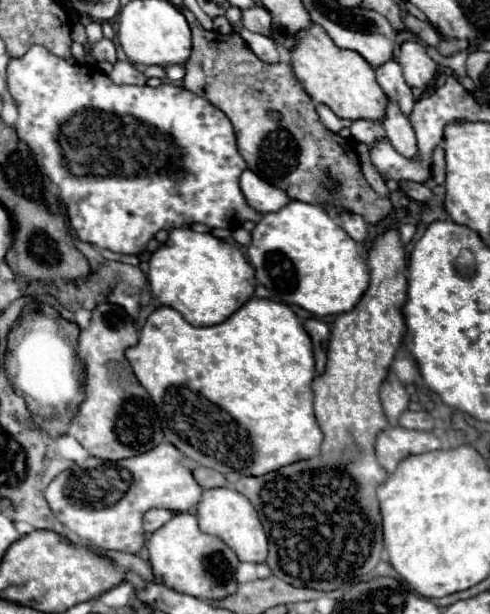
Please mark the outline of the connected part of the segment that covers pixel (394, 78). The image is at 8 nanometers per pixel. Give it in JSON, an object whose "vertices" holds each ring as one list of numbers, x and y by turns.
{"vertices":[[387,60,385,64,377,66,375,74,377,74,377,82,385,90,385,94,393,96,393,100,397,100,397,104,401,104,401,110,409,116,409,112,413,110,413,104,415,104,415,96,403,78,401,66,395,60]]}

